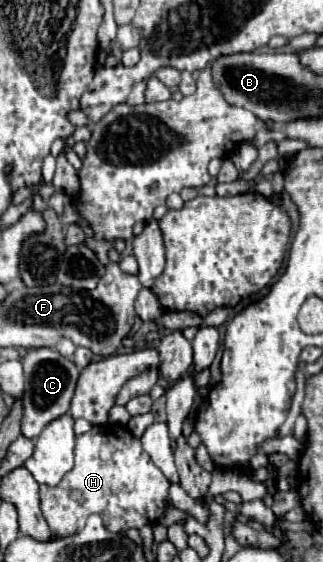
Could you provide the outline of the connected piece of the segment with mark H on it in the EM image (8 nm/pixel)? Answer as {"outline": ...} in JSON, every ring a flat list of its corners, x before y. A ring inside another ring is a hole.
{"outline":[[105,424,77,436,75,468,57,486,41,484,39,498,51,532,65,538,79,532,91,514,99,514,109,532,125,532,159,522,167,508,167,490,169,480,151,462,141,442,125,426]]}

